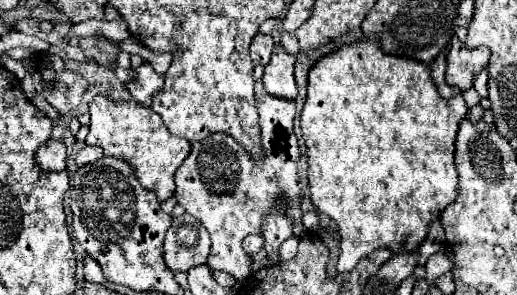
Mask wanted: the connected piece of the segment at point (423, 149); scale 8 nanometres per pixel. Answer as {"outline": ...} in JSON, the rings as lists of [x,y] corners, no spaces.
{"outline":[[[362,37],[354,43],[342,45],[340,49],[324,55],[316,61],[316,65],[308,73],[308,95],[306,95],[302,115],[300,115],[300,125],[302,125],[304,141],[308,145],[310,199],[312,199],[312,203],[318,211],[322,211],[324,215],[338,221],[342,253],[338,257],[336,269],[340,273],[352,271],[358,265],[360,259],[364,259],[372,251],[378,251],[380,247],[392,247],[392,251],[400,251],[402,245],[404,245],[404,249],[412,249],[412,247],[418,247],[418,243],[426,237],[428,223],[432,219],[436,219],[440,215],[440,211],[448,203],[452,203],[452,199],[456,199],[458,173],[454,169],[454,139],[456,139],[456,133],[458,133],[458,125],[466,115],[468,115],[468,107],[466,107],[466,101],[464,101],[462,93],[456,93],[450,99],[444,99],[438,93],[438,89],[436,89],[436,85],[430,77],[430,65],[420,63],[418,59],[408,59],[408,57],[398,57],[398,55],[392,55],[392,53],[384,53],[382,45],[380,45],[380,39]]]}

